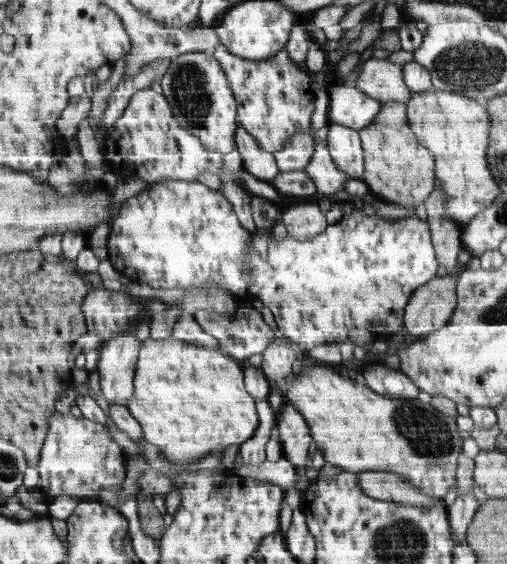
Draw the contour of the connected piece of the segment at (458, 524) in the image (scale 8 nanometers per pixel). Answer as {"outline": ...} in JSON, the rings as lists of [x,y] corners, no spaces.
{"outline":[[[466,492],[456,497],[453,504],[448,507],[450,528],[456,545],[469,540],[468,530],[480,506],[473,492]]]}

